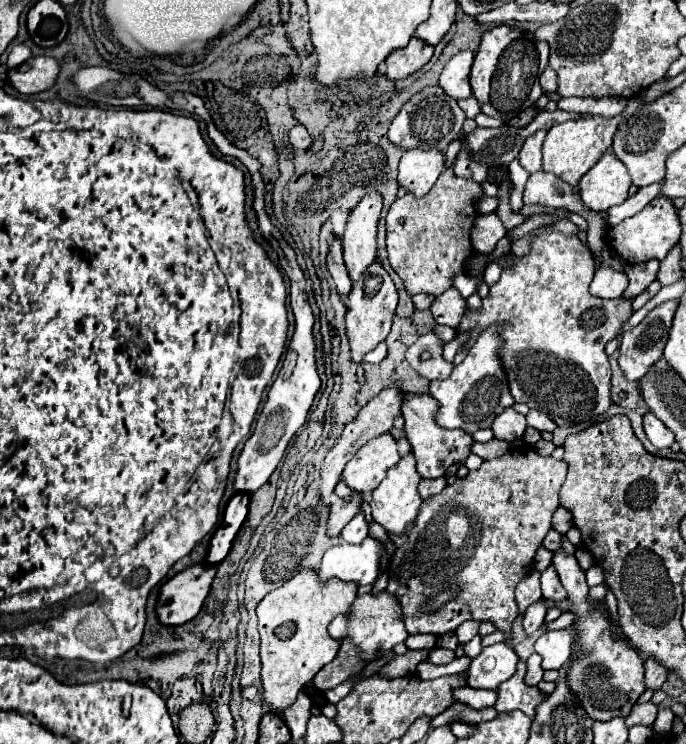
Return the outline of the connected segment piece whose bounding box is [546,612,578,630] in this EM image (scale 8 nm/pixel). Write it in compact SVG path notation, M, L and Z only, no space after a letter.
M563 612L559 618L547 624L546 630L566 629L572 625L576 618L578 617L570 614L570 612Z

